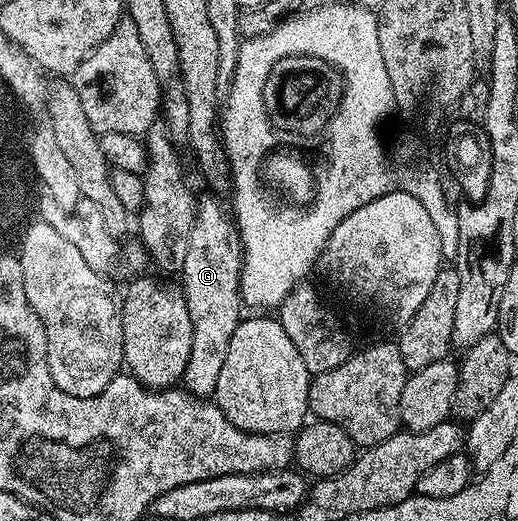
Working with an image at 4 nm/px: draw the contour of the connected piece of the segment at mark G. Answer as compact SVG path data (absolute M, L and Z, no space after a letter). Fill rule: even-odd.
M208 196L196 203L191 228L191 241L187 243L187 260L179 275L179 283L186 296L187 311L191 318L191 354L187 359L184 389L202 400L212 399L223 359L227 357L227 344L231 344L231 332L241 322L241 268L243 255L237 223L220 197Z

